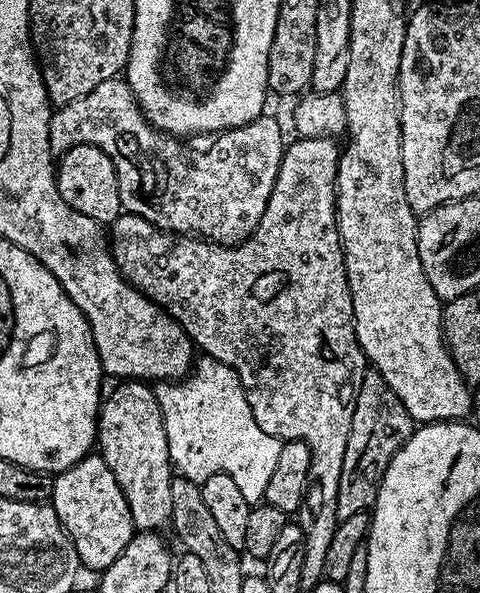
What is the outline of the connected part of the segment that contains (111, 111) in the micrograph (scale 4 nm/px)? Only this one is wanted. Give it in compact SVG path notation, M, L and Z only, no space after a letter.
M117 77L102 81L102 85L90 89L90 93L63 104L52 116L48 140L56 153L69 151L79 143L101 147L112 159L118 177L120 206L127 214L142 217L163 231L187 233L213 243L235 245L252 235L258 221L262 221L262 213L266 213L266 205L270 201L270 193L274 189L274 181L278 177L284 156L284 131L280 128L279 121L271 119L270 115L265 113L249 123L244 133L248 135L241 139L236 133L217 134L211 140L212 148L201 157L200 163L196 163L195 157L186 148L180 147L179 138L165 135L148 122L132 88L123 78Z

